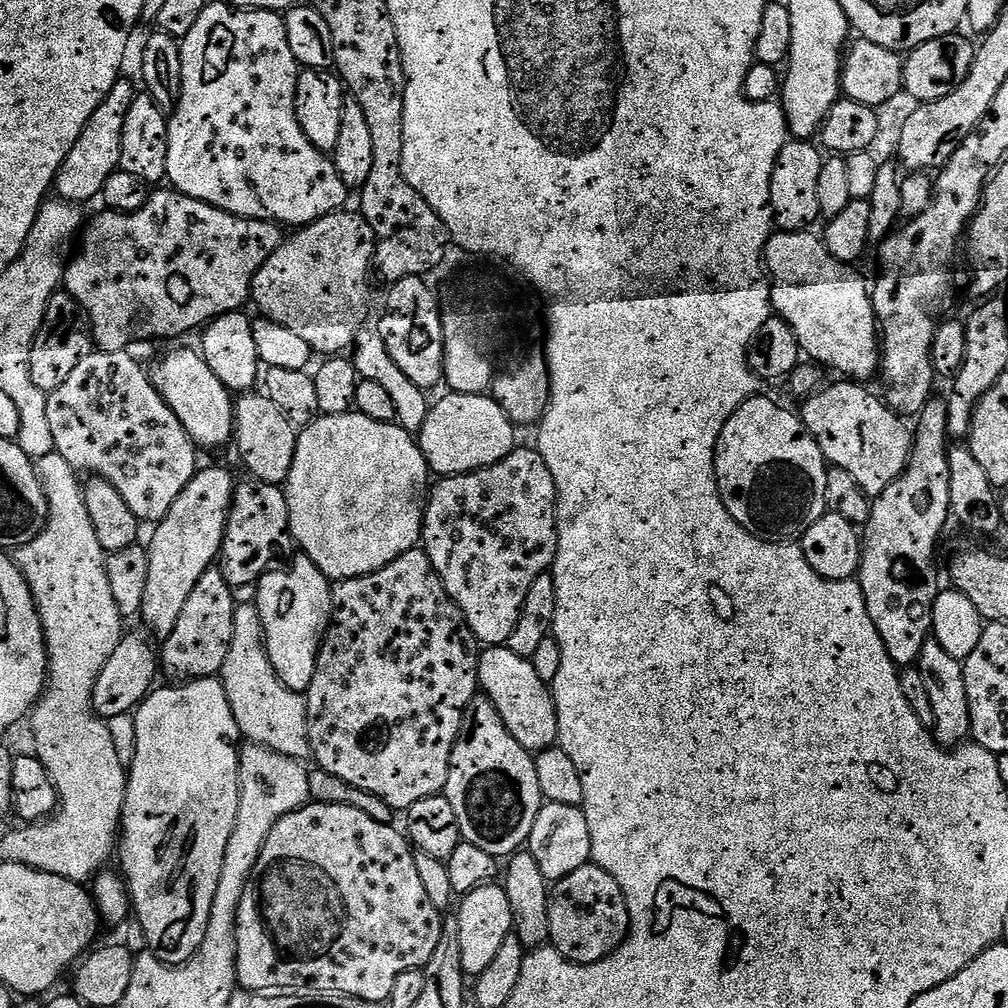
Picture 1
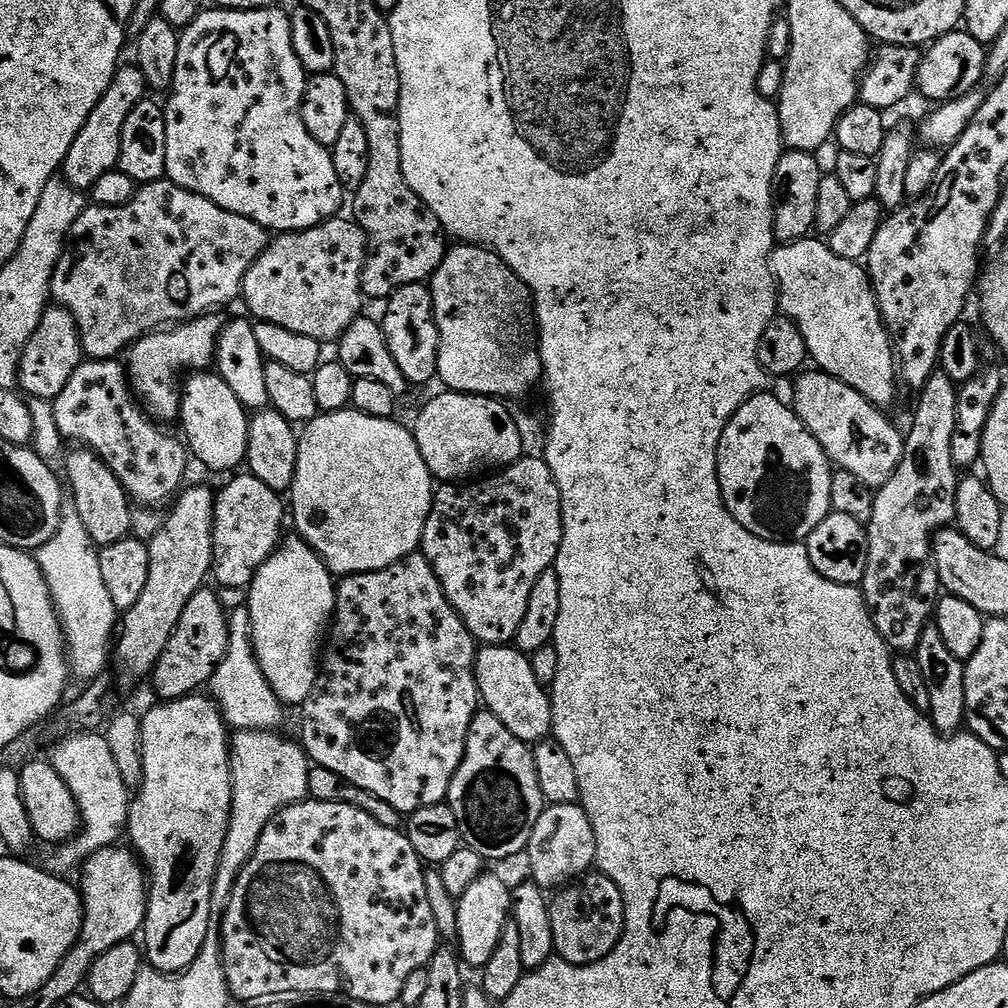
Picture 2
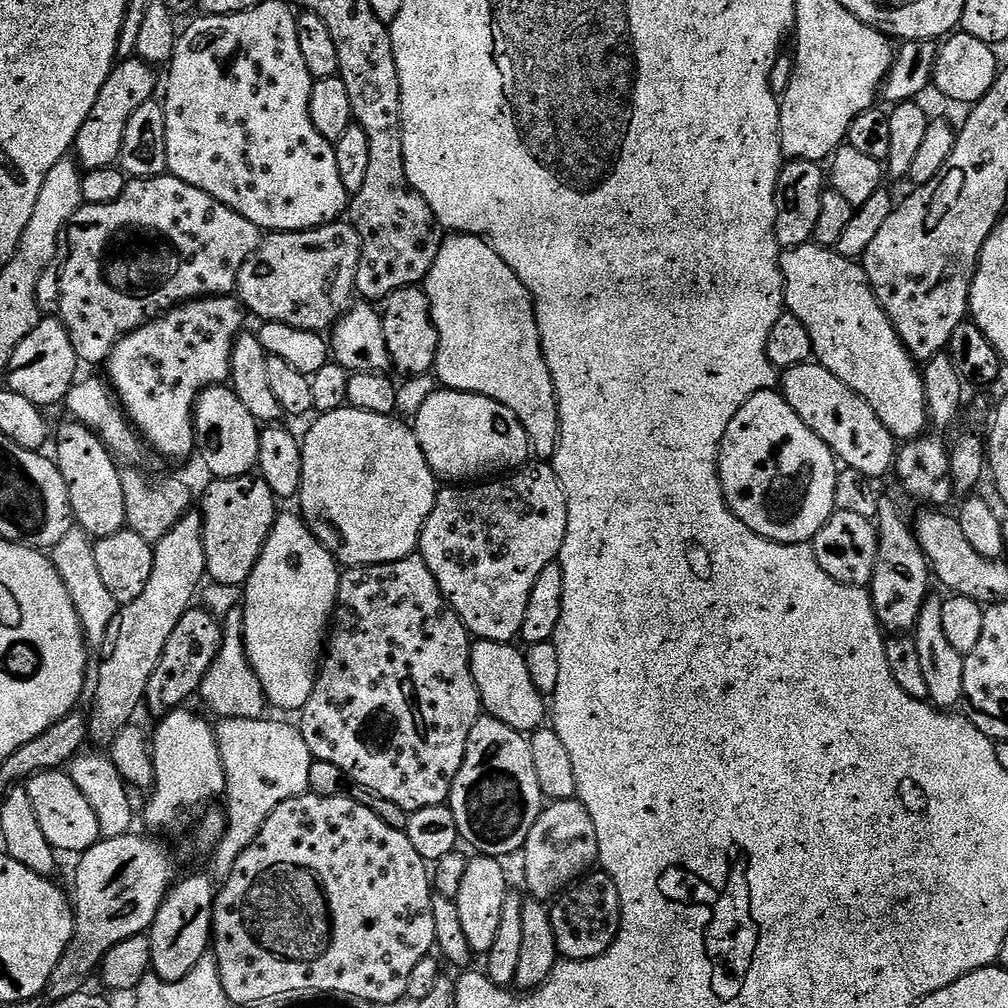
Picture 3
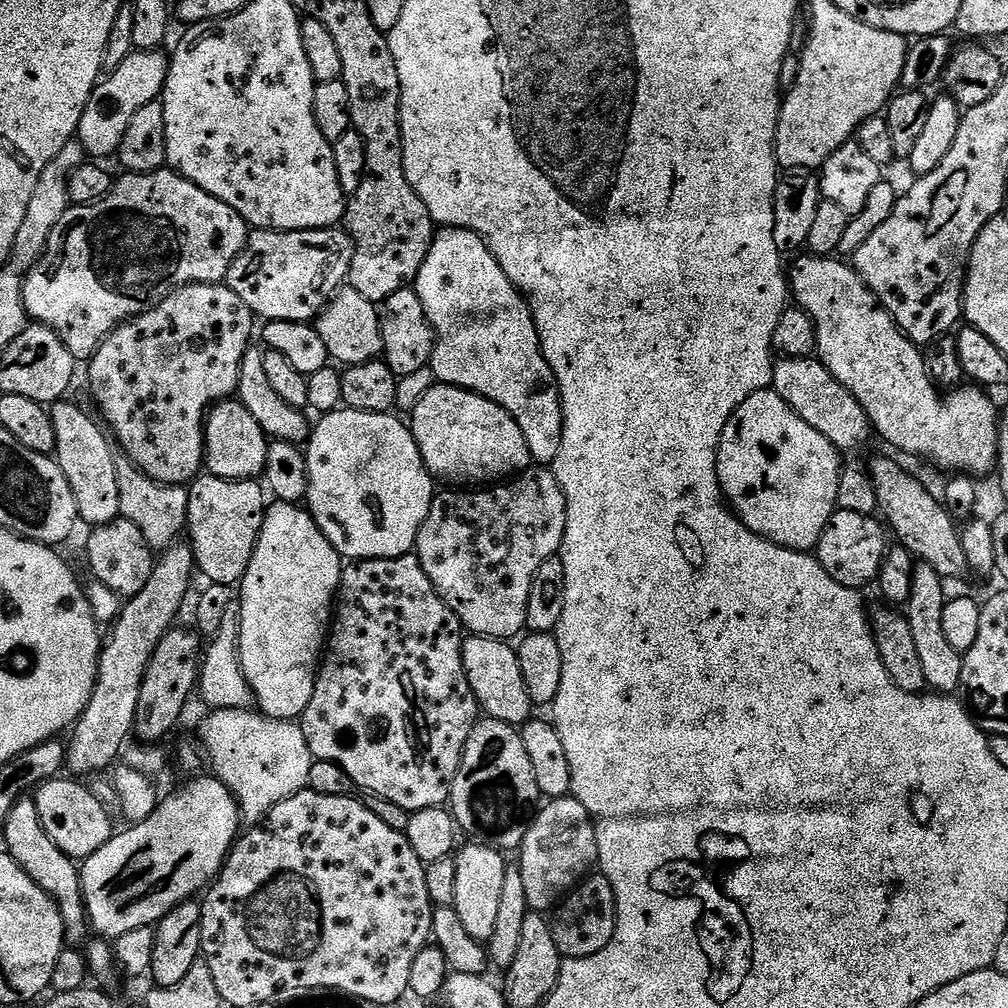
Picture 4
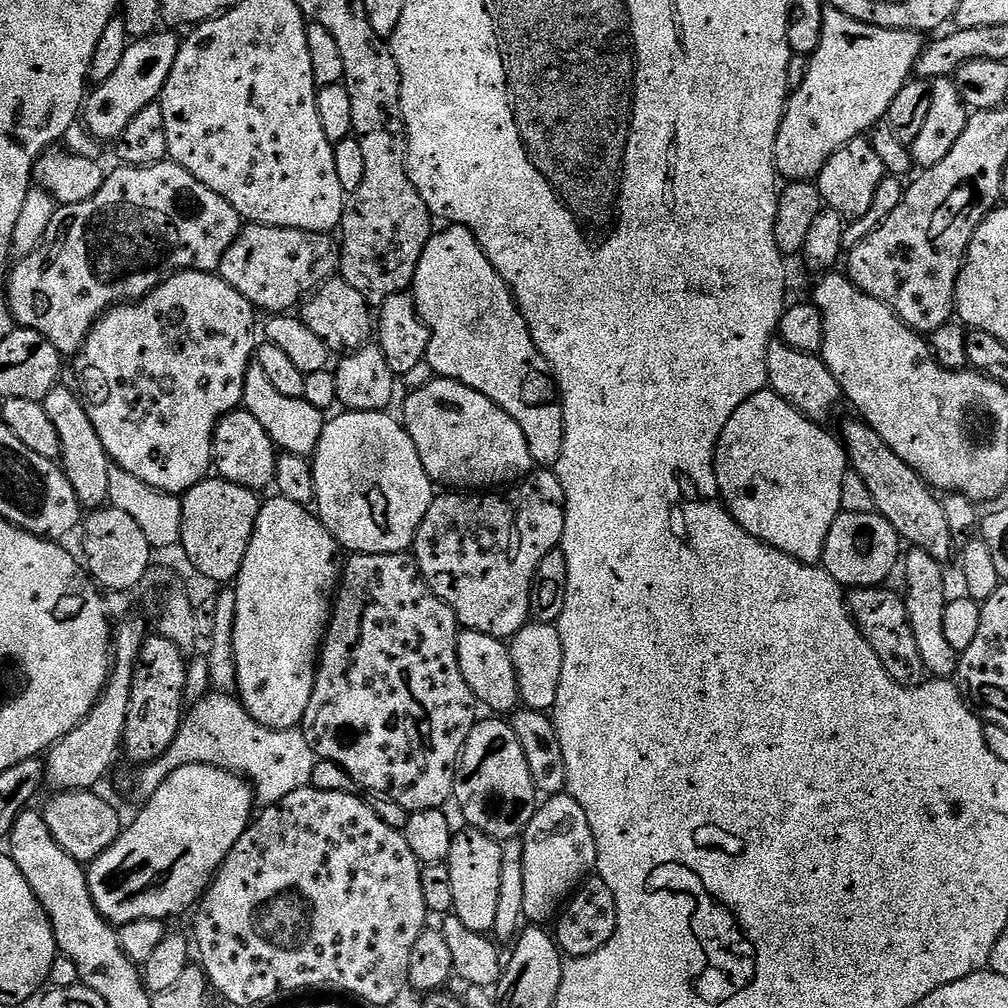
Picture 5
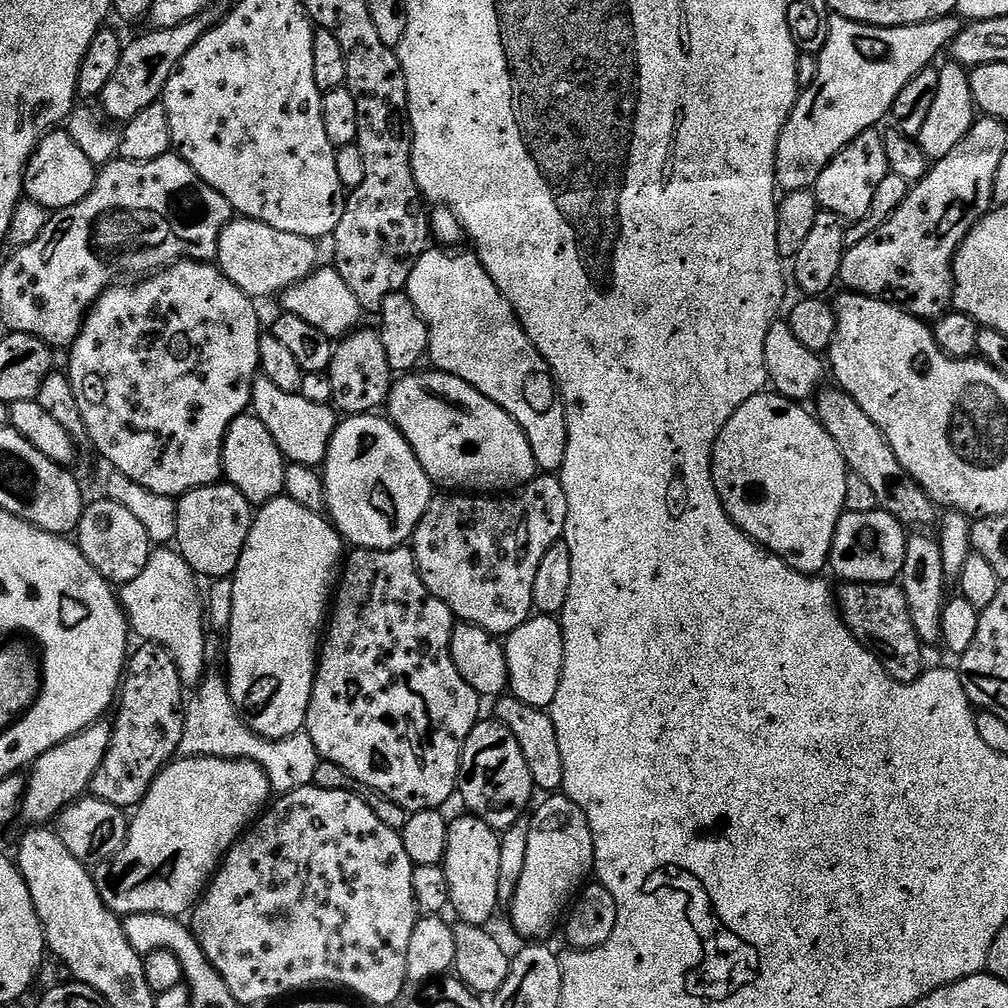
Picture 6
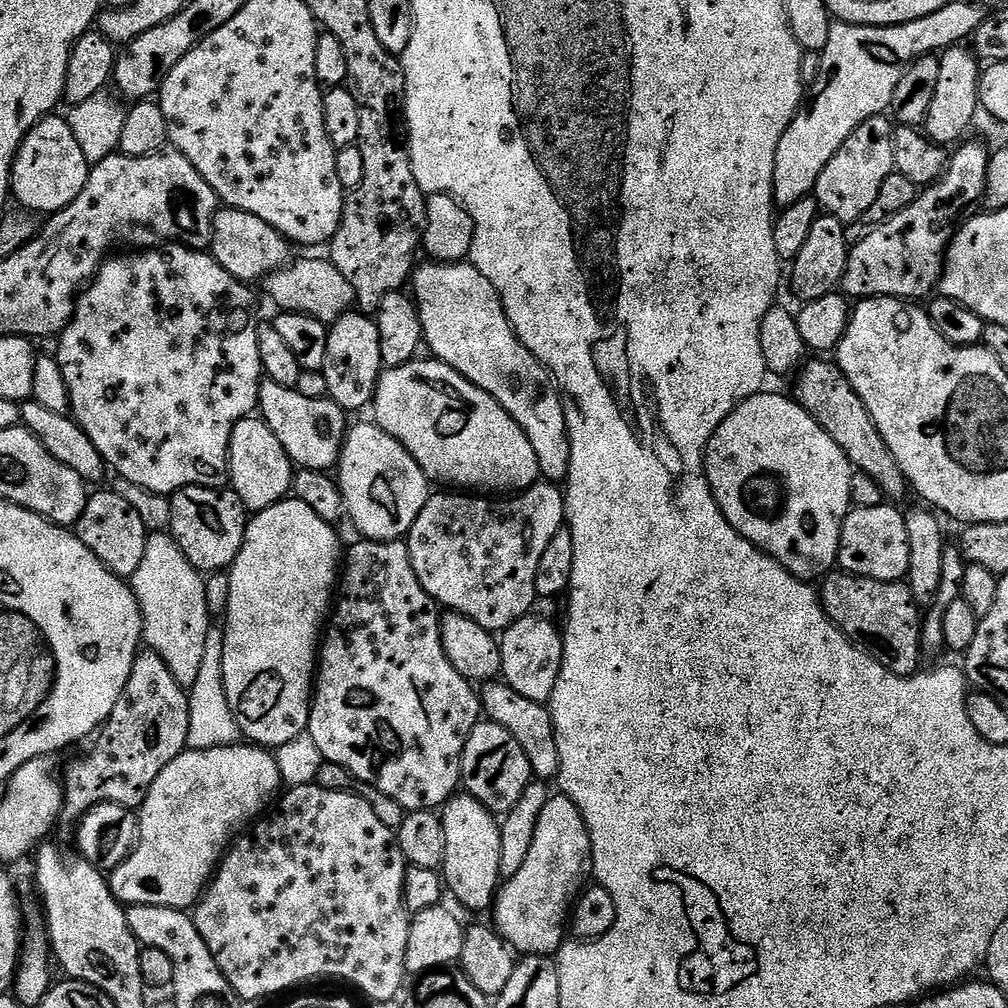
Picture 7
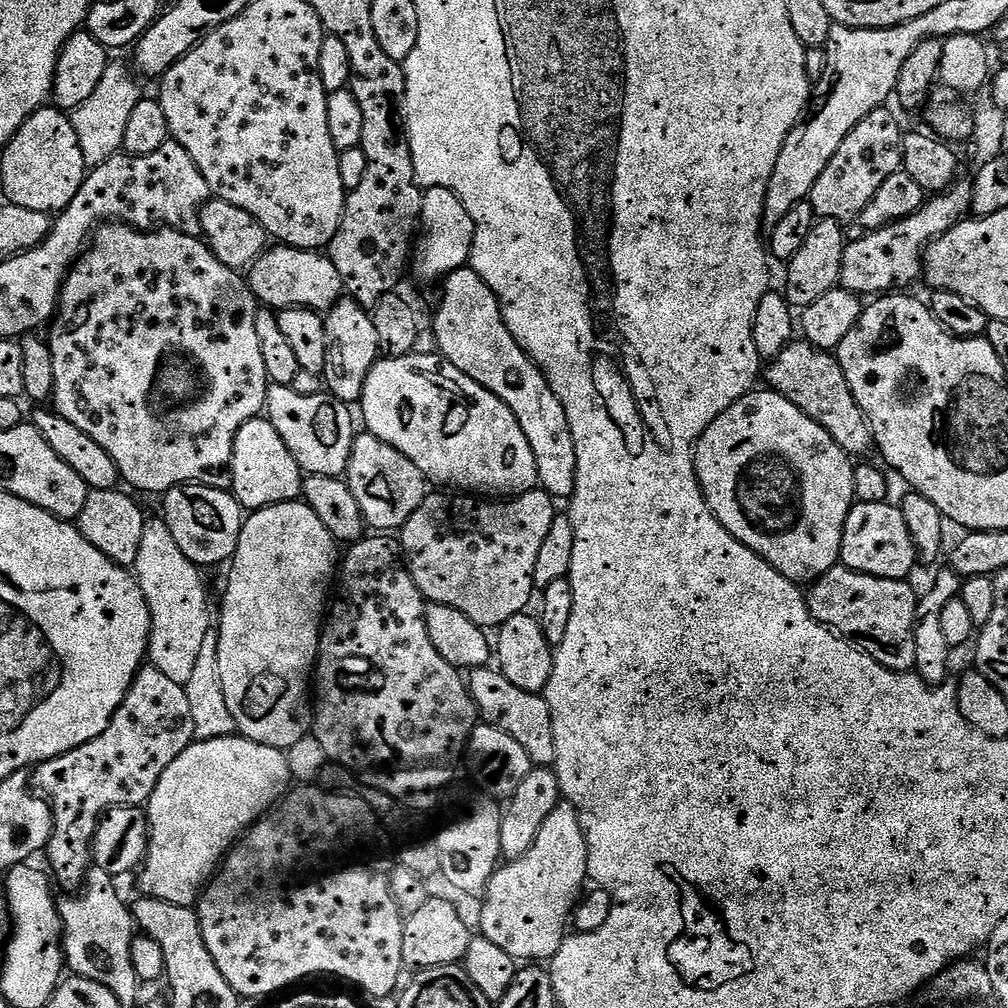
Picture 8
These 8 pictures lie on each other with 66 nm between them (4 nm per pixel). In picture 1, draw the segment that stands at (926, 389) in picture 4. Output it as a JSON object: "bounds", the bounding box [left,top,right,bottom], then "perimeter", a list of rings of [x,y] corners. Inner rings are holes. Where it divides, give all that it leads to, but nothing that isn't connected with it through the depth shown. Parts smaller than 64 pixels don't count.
{"bounds":[764,231,882,382],"perimeter":[[[777,231],[768,240],[764,248],[764,262],[770,273],[772,285],[772,307],[775,315],[783,318],[794,330],[794,334],[800,343],[801,353],[808,352],[817,365],[825,369],[833,368],[841,372],[841,377],[852,382],[868,382],[880,371],[882,359],[882,336],[878,331],[876,311],[872,305],[870,284],[863,280],[855,271],[853,265],[843,264],[828,253],[828,247],[824,245],[815,231],[802,232]]]}

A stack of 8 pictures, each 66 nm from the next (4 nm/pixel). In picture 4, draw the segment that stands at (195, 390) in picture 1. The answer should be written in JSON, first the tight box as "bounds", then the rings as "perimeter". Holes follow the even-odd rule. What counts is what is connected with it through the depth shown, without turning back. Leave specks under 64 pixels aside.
{"bounds":[204,399,269,480],"perimeter":[[[239,399],[222,400],[219,404],[212,405],[207,413],[204,422],[204,464],[211,475],[227,480],[256,480],[263,477],[269,443],[269,437],[265,436],[262,426],[258,426],[254,414],[250,414],[250,410],[246,410]]]}

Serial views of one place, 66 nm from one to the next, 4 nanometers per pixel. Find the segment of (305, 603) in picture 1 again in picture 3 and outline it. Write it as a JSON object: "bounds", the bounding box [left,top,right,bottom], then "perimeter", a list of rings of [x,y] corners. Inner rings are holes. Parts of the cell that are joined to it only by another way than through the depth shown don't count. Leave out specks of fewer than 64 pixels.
{"bounds":[242,511,342,714],"perimeter":[[[281,511],[277,515],[274,526],[264,543],[264,549],[260,552],[258,562],[254,566],[254,570],[250,574],[247,584],[243,585],[242,593],[244,592],[244,601],[242,601],[242,607],[244,610],[244,645],[246,646],[246,654],[248,655],[250,666],[254,670],[254,674],[258,674],[258,678],[262,682],[265,701],[271,707],[273,704],[274,707],[281,708],[284,712],[293,712],[293,714],[296,714],[303,710],[310,698],[310,694],[314,690],[318,665],[322,660],[322,645],[325,643],[326,633],[329,631],[330,621],[336,610],[336,599],[338,598],[342,572],[338,567],[338,561],[326,550],[326,546],[322,546],[322,542],[316,540],[316,535],[308,528],[308,524],[304,521],[303,516],[297,514],[295,511],[292,512]]]}

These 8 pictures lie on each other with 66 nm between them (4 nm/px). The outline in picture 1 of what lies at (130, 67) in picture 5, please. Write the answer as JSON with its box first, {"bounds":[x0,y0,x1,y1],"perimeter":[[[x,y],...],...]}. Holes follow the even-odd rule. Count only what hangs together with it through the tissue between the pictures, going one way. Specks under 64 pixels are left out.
{"bounds":[54,78,138,205],"perimeter":[[[127,78],[117,80],[115,86],[106,94],[106,98],[90,114],[90,122],[78,134],[78,142],[66,154],[66,162],[56,175],[54,192],[59,199],[69,200],[72,204],[87,205],[87,200],[92,200],[103,193],[106,186],[106,178],[114,174],[120,167],[120,155],[122,154],[122,130],[126,126],[126,114],[130,114],[130,106],[135,102],[138,92],[132,89],[132,84]]]}

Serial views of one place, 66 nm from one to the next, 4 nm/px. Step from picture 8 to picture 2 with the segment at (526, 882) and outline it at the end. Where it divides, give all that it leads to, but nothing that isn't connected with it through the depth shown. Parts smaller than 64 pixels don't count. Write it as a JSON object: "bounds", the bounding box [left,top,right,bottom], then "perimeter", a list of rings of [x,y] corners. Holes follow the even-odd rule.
{"bounds":[526,803,595,890],"perimeter":[[[579,803],[545,807],[534,826],[534,834],[526,849],[527,856],[528,868],[532,871],[531,883],[545,890],[559,890],[585,875],[595,865],[594,826],[590,826],[590,818]]]}

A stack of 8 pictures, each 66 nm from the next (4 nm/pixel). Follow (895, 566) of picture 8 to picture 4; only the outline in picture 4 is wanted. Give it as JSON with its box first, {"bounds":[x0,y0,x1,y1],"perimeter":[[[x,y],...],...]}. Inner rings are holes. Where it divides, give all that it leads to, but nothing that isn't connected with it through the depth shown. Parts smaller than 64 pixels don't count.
{"bounds":[814,510,886,590],"perimeter":[[[838,510],[830,518],[822,538],[816,544],[814,555],[826,570],[826,574],[830,574],[830,578],[847,588],[864,590],[871,580],[873,583],[879,577],[880,567],[884,565],[884,532],[886,536],[885,525],[875,515],[863,516]]]}

